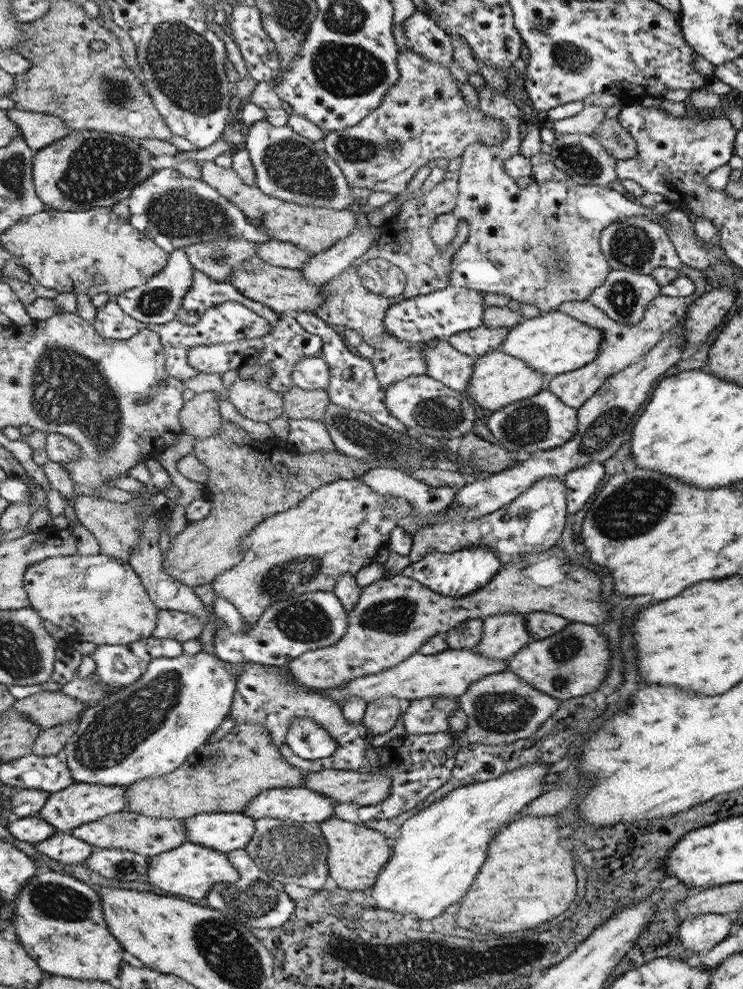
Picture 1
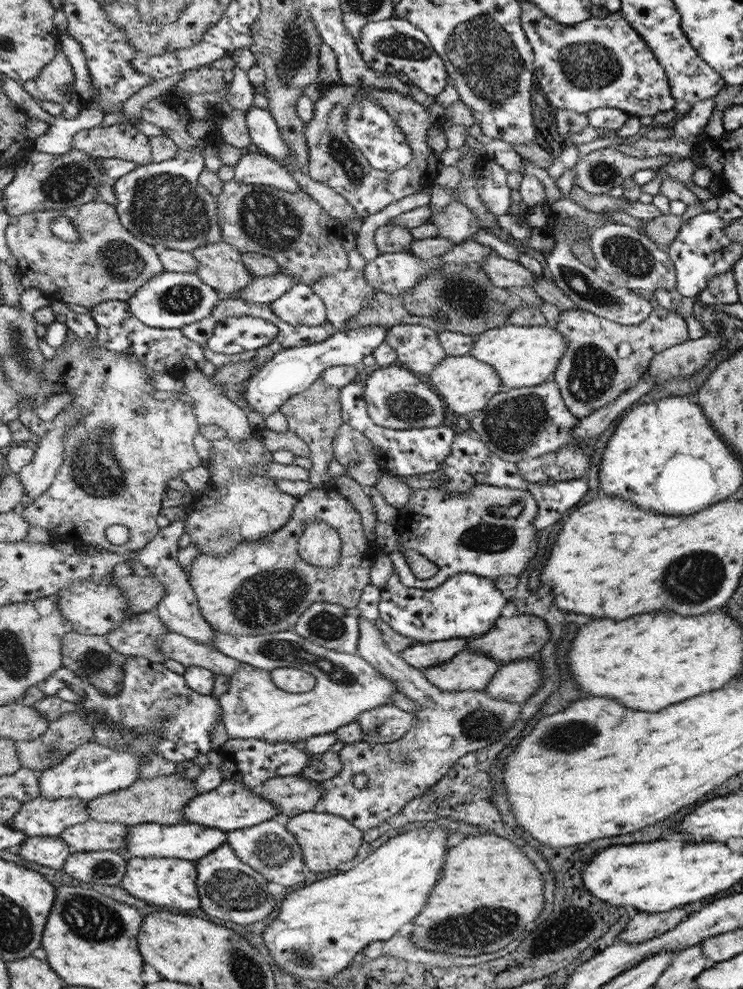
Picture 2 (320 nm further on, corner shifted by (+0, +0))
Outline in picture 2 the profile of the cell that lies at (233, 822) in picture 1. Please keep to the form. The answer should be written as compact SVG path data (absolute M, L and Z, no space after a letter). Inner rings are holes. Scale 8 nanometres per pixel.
M146 823L130 826L128 832L128 856L130 858L180 858L182 860L197 861L203 856L214 853L222 844L226 844L227 834L216 828L208 828L198 824L160 825Z

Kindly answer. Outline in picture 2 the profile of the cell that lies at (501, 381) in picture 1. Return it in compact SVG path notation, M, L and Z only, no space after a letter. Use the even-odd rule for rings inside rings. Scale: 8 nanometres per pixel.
M470 354L464 356L447 356L428 376L440 398L448 404L454 413L464 416L468 412L478 412L487 407L492 398L504 390L500 376L491 365L478 361Z

